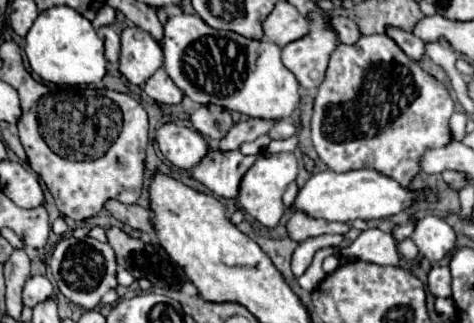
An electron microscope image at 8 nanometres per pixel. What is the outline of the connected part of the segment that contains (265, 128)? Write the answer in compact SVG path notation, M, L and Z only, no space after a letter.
M247 119L247 121L239 121L231 127L231 131L217 143L219 149L227 151L227 149L239 149L241 143L245 141L255 141L257 137L269 133L269 129L275 125L277 121L261 121L261 119Z

